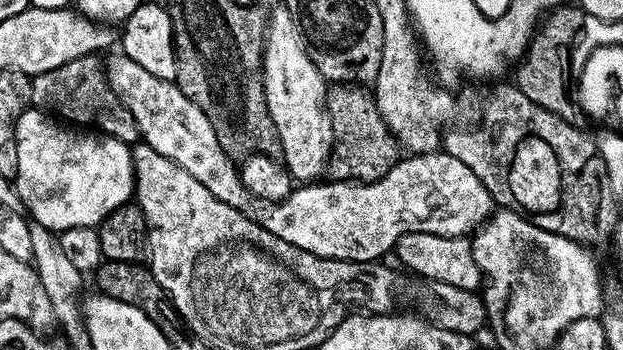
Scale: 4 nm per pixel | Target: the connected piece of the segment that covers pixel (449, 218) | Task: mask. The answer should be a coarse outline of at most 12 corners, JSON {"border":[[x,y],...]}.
{"border":[[104,62],[140,140],[271,235],[377,261],[495,212],[455,155],[259,201],[176,83]]}

